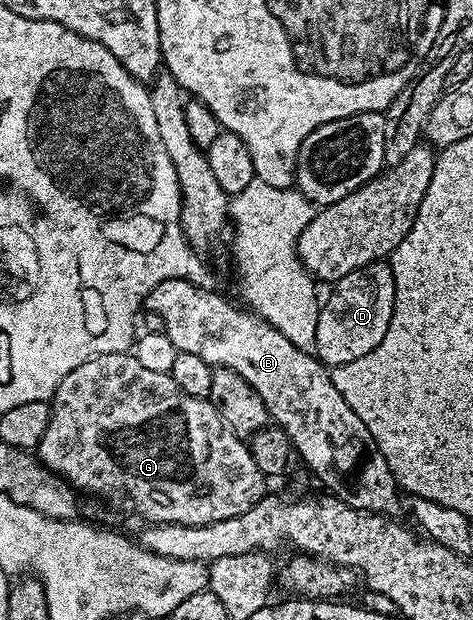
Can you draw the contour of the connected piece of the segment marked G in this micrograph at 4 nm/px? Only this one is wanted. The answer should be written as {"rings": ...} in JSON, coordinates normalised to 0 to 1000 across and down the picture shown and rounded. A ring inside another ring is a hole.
{"rings":[[[256,566],[254,569],[205,573],[178,582],[178,589],[161,589],[161,595],[152,595],[152,602],[144,602],[144,608],[135,608],[135,615],[127,615],[127,621],[114,631],[112,644],[104,645],[104,653],[101,692],[93,692],[93,705],[76,723],[85,745],[104,760],[140,774],[159,792],[175,800],[201,798],[203,803],[218,805],[228,816],[243,818],[245,823],[260,824],[266,831],[294,831],[296,835],[309,837],[300,840],[311,845],[370,844],[372,847],[421,850],[457,840],[474,840],[482,834],[499,834],[507,827],[533,821],[533,815],[541,815],[564,797],[564,774],[543,755],[526,719],[478,687],[478,681],[469,677],[465,666],[457,666],[457,660],[444,652],[442,644],[397,640],[397,634],[389,634],[389,627],[381,627],[381,621],[372,621],[372,615],[364,615],[359,605],[328,602],[321,595],[296,589],[296,582],[288,582],[281,569]]]}

